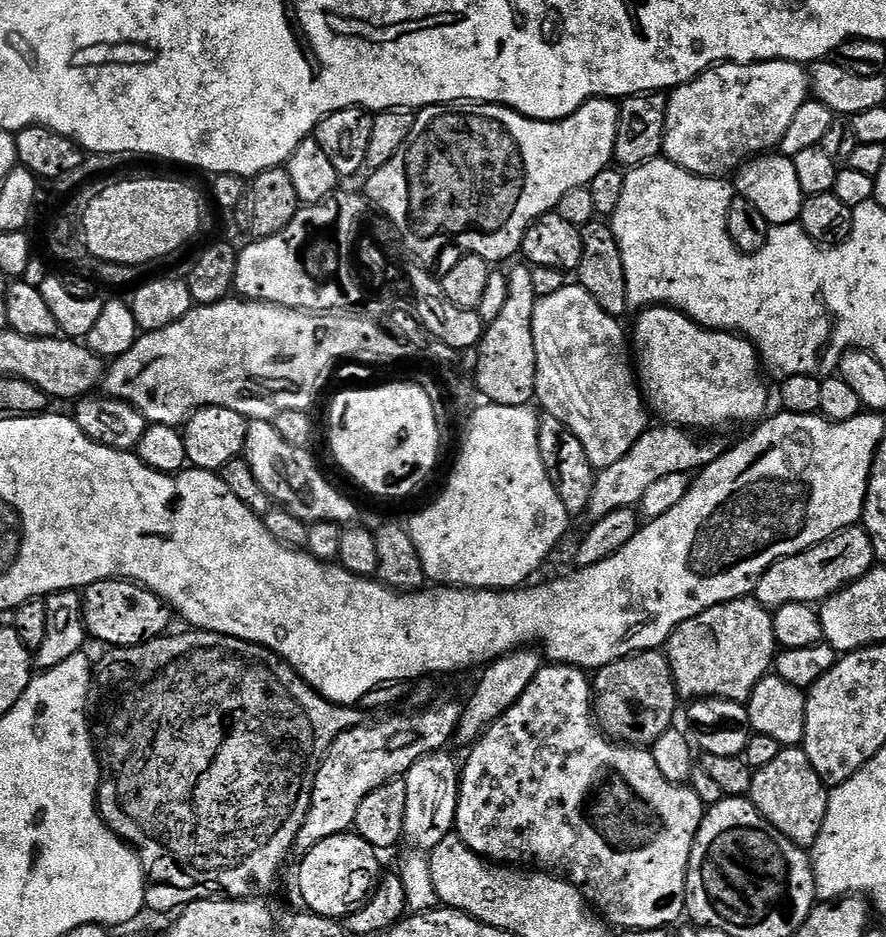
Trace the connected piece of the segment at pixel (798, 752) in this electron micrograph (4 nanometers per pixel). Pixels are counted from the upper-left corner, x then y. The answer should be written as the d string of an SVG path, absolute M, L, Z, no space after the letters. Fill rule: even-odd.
M781 747L774 762L755 769L752 773L750 799L752 805L760 810L762 818L770 822L770 826L786 834L786 838L790 838L799 847L811 849L826 818L828 792L825 781L812 769L810 758L806 758L803 747Z

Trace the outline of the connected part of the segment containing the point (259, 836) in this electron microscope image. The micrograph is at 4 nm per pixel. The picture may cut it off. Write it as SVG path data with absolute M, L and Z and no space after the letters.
M184 631L188 632L180 632L177 636L165 634L138 646L105 651L105 656L97 664L95 661L94 675L90 680L92 708L96 711L94 748L100 751L100 788L95 789L96 802L105 824L137 853L142 854L144 903L150 912L174 912L201 898L253 899L252 888L256 888L256 884L264 884L264 880L276 884L278 878L272 874L272 868L280 872L288 851L293 851L298 830L312 801L312 787L316 781L316 772L320 769L320 761L328 755L328 747L346 729L357 723L355 707L332 704L322 698L269 648L261 648L258 644L246 643L245 640L218 635L216 632Z

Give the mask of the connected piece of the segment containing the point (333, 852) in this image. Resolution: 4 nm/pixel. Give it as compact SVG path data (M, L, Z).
M355 831L340 832L330 838L322 838L318 846L314 846L306 853L303 853L300 864L300 873L296 880L300 883L300 896L304 899L303 907L307 911L319 916L331 916L333 918L343 918L349 916L353 910L364 903L366 897L375 889L381 879L380 860L377 849L372 847L370 842L366 842L362 837L356 835Z

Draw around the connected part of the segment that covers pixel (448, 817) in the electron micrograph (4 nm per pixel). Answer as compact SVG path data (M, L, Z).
M447 751L432 752L410 766L403 777L406 786L406 816L404 818L404 840L412 843L417 852L431 853L442 842L442 838L453 835L456 826L456 811L460 797L461 765L456 764Z

